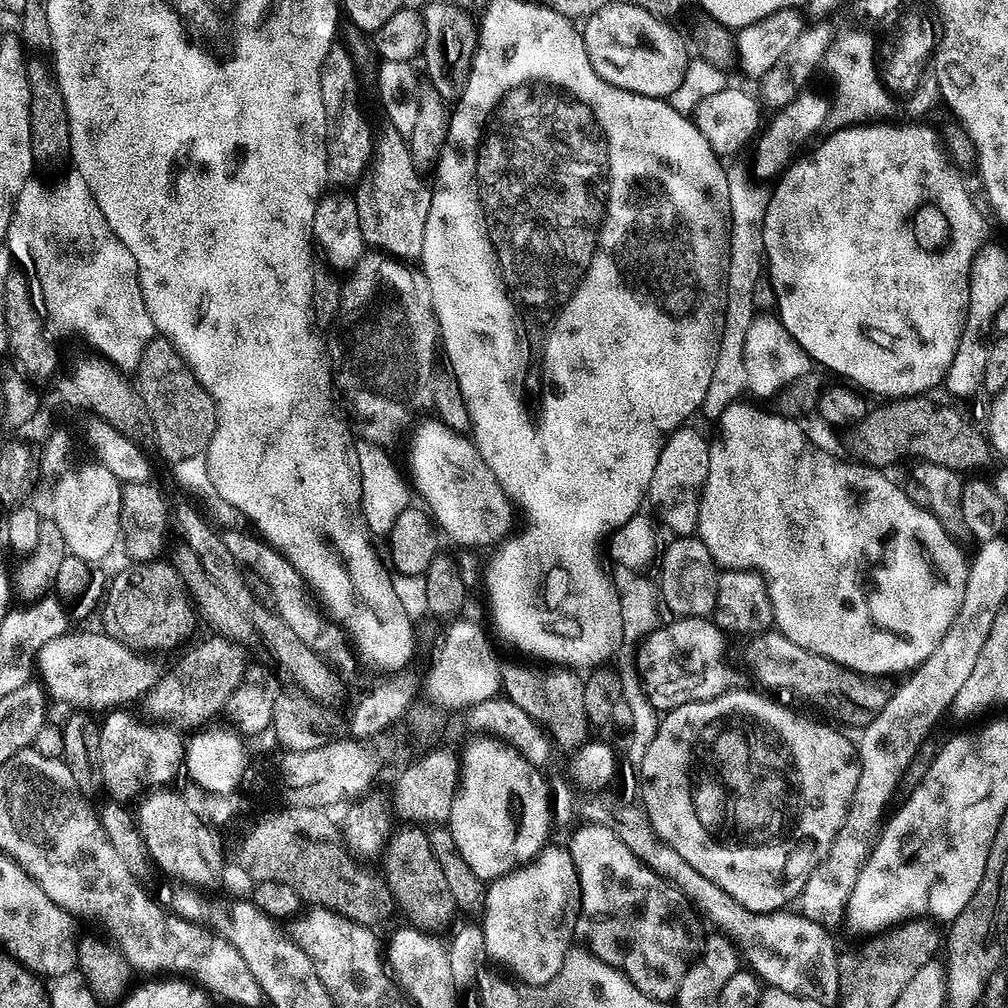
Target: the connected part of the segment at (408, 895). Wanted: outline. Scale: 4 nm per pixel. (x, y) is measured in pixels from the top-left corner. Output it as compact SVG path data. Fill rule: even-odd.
M400 826L389 836L384 846L382 875L388 881L392 895L396 897L397 907L408 915L407 923L421 930L436 930L457 911L452 900L450 886L446 886L446 877L434 850L430 850L427 831L420 826Z

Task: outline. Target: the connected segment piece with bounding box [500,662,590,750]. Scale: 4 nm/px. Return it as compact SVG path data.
M525 662L524 670L512 666L500 670L500 676L506 676L500 678L500 687L502 690L510 690L509 700L526 710L527 714L534 714L534 722L548 733L553 745L560 747L561 744L564 748L575 750L589 739L590 725L584 701L584 680L571 674L576 675L568 670L549 670L546 678L542 678L536 674L536 668L526 670Z

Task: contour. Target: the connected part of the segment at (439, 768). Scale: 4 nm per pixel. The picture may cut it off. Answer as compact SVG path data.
M441 746L433 747L423 753L421 760L413 764L405 763L396 784L394 798L394 812L404 822L424 822L432 826L440 826L449 821L452 814L454 800L462 784L462 760L459 755L451 752L452 748Z

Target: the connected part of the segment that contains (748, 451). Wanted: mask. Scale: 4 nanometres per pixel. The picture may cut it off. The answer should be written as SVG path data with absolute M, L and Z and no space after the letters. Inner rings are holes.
M737 402L726 406L718 421L720 433L717 434L716 440L714 436L710 444L710 470L704 483L704 491L700 493L698 529L698 536L708 547L709 554L721 569L750 568L764 577L772 603L775 631L790 638L790 642L819 656L825 656L859 676L884 678L880 676L897 675L896 677L899 677L914 668L919 668L922 662L926 662L926 658L930 658L930 654L934 654L934 646L942 642L946 630L950 630L954 622L956 616L952 613L952 596L964 596L960 588L961 563L962 578L968 577L969 561L966 556L952 556L952 542L947 530L944 529L947 527L937 516L933 516L927 507L919 508L890 477L884 476L888 474L863 462L853 462L851 459L839 460L828 452L807 448L804 445L804 436L796 425L799 423L775 411L767 412L764 408L755 408L752 404L744 403Z

